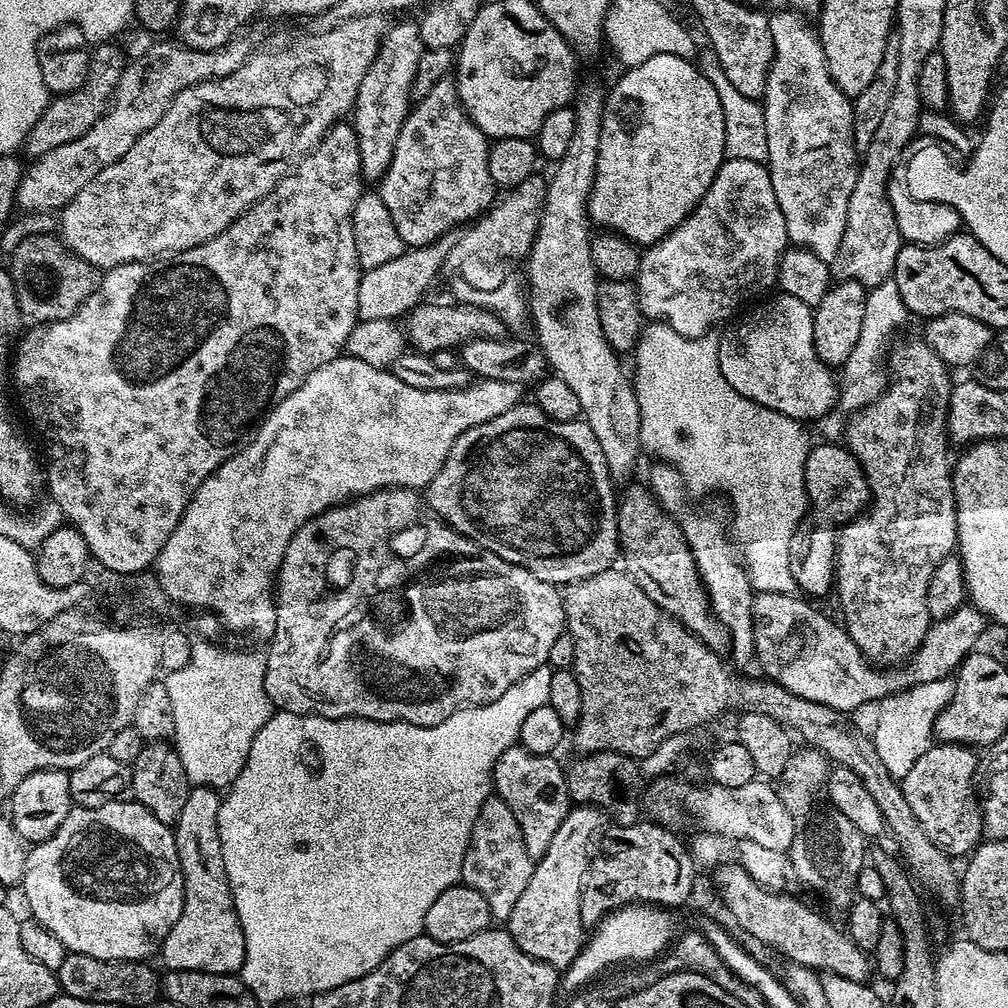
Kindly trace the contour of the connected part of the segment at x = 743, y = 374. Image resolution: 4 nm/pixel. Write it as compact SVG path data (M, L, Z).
M776 294L773 300L767 300L760 302L765 302L765 304L758 305L753 312L745 311L739 317L740 324L733 323L728 326L733 326L733 328L725 327L723 329L725 332L719 333L718 366L722 378L726 378L726 382L730 382L730 386L734 390L738 390L738 394L742 394L770 410L778 410L801 422L816 420L831 410L832 403L836 400L836 394L838 398L838 384L837 381L836 384L832 381L833 369L816 357L813 309L806 302L798 302L798 298L790 298L783 294Z

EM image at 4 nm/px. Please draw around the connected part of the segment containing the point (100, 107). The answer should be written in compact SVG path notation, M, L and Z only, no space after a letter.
M105 42L91 53L88 66L88 78L84 85L73 92L61 92L53 95L45 103L44 113L39 116L38 122L26 134L22 141L22 152L28 158L35 158L42 154L50 154L50 150L58 146L66 146L66 142L74 142L74 138L82 138L98 118L107 110L112 102L112 95L118 86L118 78L122 78L122 70L126 63L126 56L123 56L116 48L111 48L111 43Z

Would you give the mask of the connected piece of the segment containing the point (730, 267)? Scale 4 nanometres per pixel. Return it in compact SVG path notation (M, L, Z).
M725 159L699 206L674 231L641 255L640 268L634 277L640 311L649 321L668 324L683 336L703 336L715 324L731 321L751 296L763 297L763 292L776 284L780 256L789 244L786 218L782 206L778 206L778 198L774 198L767 167L758 161Z

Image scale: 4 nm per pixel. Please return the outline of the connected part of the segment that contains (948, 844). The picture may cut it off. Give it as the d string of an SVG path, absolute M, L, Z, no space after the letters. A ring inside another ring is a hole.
M941 743L939 746L928 748L918 762L914 763L910 772L900 780L900 789L906 798L906 806L910 806L918 826L926 832L926 838L930 838L934 846L938 846L953 858L959 858L959 856L964 858L975 852L984 836L980 805L974 791L977 759L977 753L971 747L963 744Z

